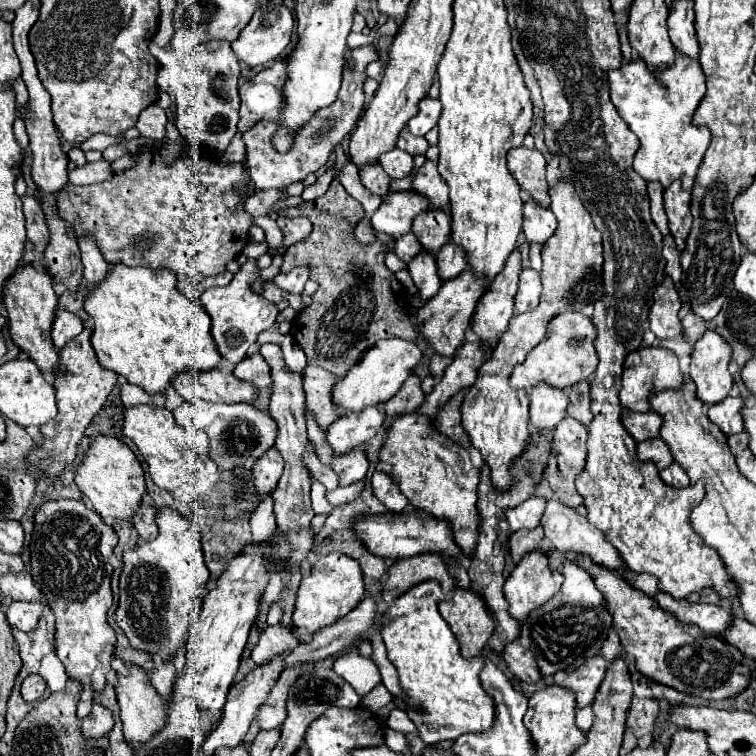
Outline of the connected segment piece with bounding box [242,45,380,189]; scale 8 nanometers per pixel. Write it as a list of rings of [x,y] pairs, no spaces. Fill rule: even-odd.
[[[374,45],[368,47],[358,47],[352,49],[352,67],[346,61],[344,73],[342,73],[342,87],[338,91],[338,97],[332,105],[318,109],[302,129],[298,129],[298,135],[294,139],[294,145],[286,153],[278,153],[274,149],[272,137],[278,131],[278,123],[274,121],[262,121],[256,123],[252,129],[242,133],[242,141],[246,143],[246,163],[248,163],[248,173],[250,173],[250,183],[256,189],[270,189],[270,187],[288,187],[294,181],[302,181],[308,173],[318,171],[322,165],[328,163],[332,151],[336,145],[344,141],[344,137],[356,129],[356,123],[360,119],[360,113],[364,109],[364,91],[362,85],[366,81],[366,65],[372,61],[380,59],[380,53]]]

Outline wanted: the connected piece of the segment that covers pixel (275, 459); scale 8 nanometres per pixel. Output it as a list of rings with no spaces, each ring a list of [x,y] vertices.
[[[272,447],[258,459],[258,463],[252,469],[254,469],[254,485],[258,487],[258,493],[266,495],[272,493],[274,487],[278,485],[278,479],[284,469],[284,459],[278,453],[278,449]]]

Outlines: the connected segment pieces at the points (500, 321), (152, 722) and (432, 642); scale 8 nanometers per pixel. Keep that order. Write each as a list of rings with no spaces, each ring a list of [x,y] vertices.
[[[512,251],[504,269],[494,277],[490,287],[480,297],[472,317],[472,331],[476,331],[480,337],[482,347],[494,349],[500,337],[508,331],[508,323],[514,315],[514,295],[520,271],[520,251]]]
[[[128,667],[128,671],[130,671],[130,675],[118,677],[118,685],[116,685],[120,717],[124,723],[126,743],[142,745],[142,743],[150,741],[158,731],[162,731],[162,727],[166,727],[166,713],[164,713],[162,697],[150,685],[148,675],[140,667]]]
[[[434,581],[420,583],[406,591],[384,615],[382,639],[388,659],[400,675],[400,685],[408,693],[408,717],[416,723],[420,739],[434,745],[440,739],[458,739],[462,733],[480,733],[494,727],[494,697],[482,687],[482,655],[464,659],[456,637],[438,613],[442,589]]]

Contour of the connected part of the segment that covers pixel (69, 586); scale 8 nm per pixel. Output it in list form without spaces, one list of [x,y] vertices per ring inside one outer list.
[[[48,501],[36,513],[30,543],[32,577],[56,613],[56,655],[64,663],[70,679],[76,679],[80,687],[90,687],[96,693],[102,693],[106,685],[106,675],[112,671],[110,661],[116,651],[116,633],[106,617],[114,601],[110,589],[114,567],[110,557],[114,555],[116,543],[118,537],[114,529],[82,501]]]

